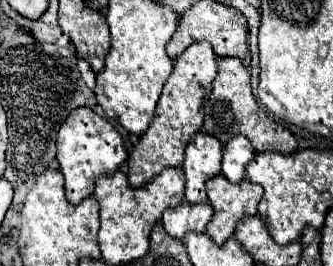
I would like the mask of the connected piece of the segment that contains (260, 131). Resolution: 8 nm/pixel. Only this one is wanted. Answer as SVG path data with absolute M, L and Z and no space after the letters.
M218 58L218 76L212 84L212 94L204 102L204 114L204 132L220 140L222 144L242 134L252 142L256 152L274 150L282 154L292 154L292 150L297 150L297 141L292 132L270 120L256 104L250 88L250 72L242 66L238 58Z

